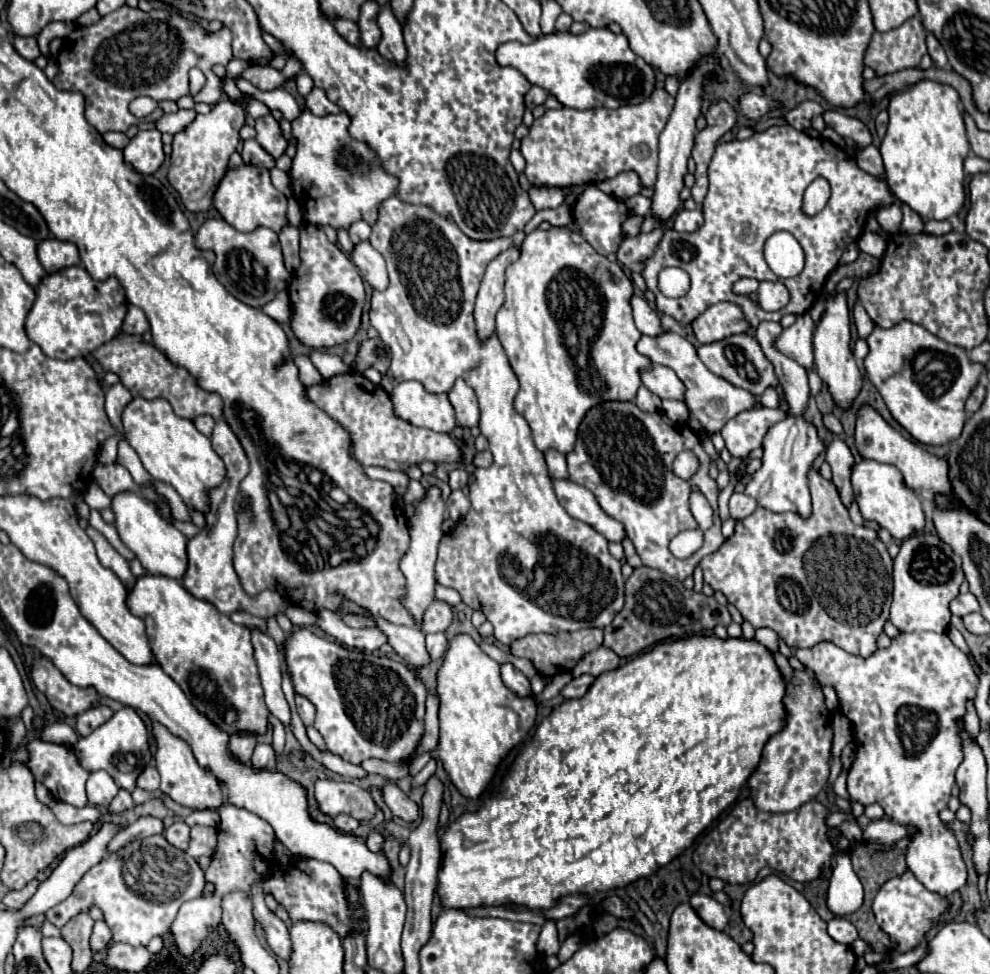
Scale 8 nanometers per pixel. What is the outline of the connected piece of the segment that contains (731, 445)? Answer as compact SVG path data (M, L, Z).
M760 408L740 412L722 428L726 448L734 458L746 458L752 450L760 448L766 430L786 418L782 408Z

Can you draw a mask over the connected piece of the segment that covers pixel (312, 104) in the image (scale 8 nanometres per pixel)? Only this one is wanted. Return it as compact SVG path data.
M314 88L314 90L306 96L306 108L308 108L312 114L316 114L316 116L328 116L328 114L338 114L338 112L340 112L340 108L338 108L334 102L330 102L330 100L326 98L324 90L320 90L320 88Z

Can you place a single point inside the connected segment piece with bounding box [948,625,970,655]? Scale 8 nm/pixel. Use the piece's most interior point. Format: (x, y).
(956, 637)

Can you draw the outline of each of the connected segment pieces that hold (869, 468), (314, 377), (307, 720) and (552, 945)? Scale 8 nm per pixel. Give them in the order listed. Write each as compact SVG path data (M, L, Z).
M864 458L852 466L850 480L862 516L868 520L876 520L896 540L904 540L924 528L924 512L922 512L920 498L916 496L914 490L908 490L908 486L904 486L902 474L896 466Z
M292 354L292 362L296 364L298 374L300 374L300 380L302 380L302 384L304 384L304 386L308 387L320 384L324 381L320 373L317 373L316 368L308 356L298 356L298 354Z
M296 696L296 708L298 708L298 714L300 714L300 718L302 718L302 722L306 724L306 726L310 726L310 724L314 724L314 714L316 714L316 708L314 708L314 704L308 700L308 698L304 698L304 696Z
M546 922L538 938L538 952L544 956L550 956L550 954L558 954L558 948L560 948L560 942L558 942L556 922Z

